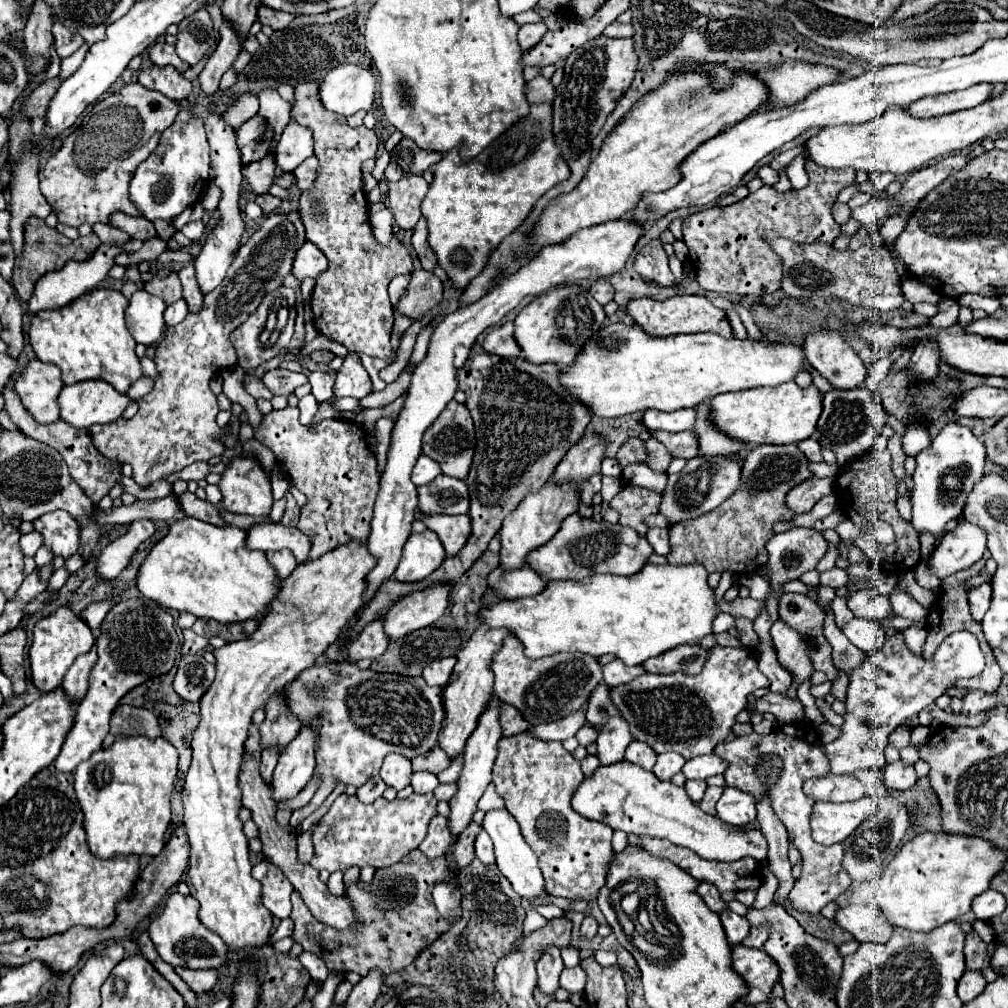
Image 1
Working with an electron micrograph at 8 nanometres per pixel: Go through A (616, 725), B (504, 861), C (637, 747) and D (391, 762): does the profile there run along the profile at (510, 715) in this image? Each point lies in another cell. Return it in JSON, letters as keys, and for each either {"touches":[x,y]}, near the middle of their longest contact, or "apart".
{"A":"apart","B":"apart","C":"apart","D":"apart"}

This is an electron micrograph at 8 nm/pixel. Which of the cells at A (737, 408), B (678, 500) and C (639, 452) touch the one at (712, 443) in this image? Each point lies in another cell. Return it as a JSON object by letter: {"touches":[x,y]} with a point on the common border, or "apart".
{"A":{"touches":[723,432]},"B":{"touches":[719,455]},"C":"apart"}

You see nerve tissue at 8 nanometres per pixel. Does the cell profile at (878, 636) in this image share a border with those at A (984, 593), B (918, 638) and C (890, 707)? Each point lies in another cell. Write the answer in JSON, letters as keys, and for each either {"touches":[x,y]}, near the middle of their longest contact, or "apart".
{"A":"apart","B":"apart","C":{"touches":[878,649]}}

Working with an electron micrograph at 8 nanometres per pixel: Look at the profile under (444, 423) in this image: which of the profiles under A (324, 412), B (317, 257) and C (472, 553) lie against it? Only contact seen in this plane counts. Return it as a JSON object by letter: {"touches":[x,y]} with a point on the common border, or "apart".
{"A":"apart","B":"apart","C":{"touches":[475,439]}}

